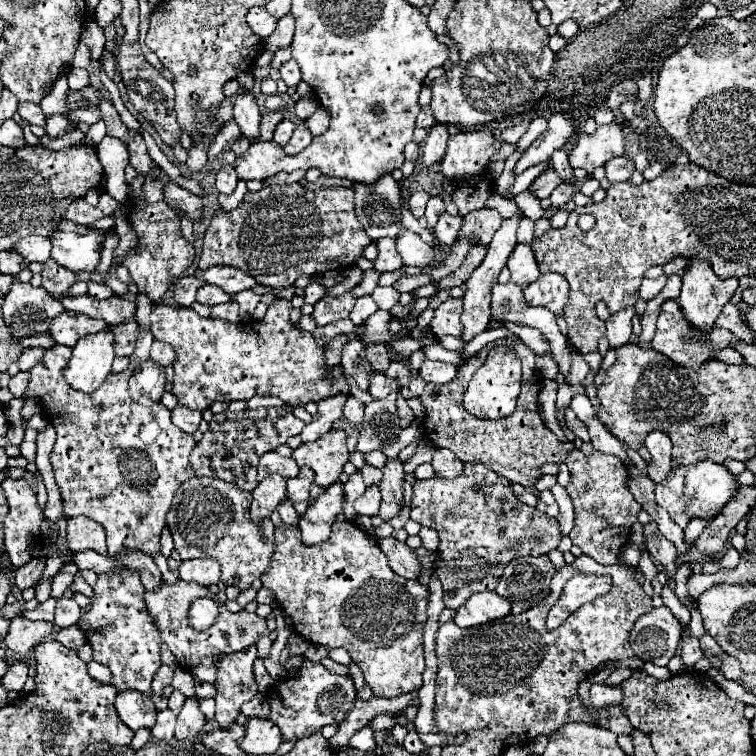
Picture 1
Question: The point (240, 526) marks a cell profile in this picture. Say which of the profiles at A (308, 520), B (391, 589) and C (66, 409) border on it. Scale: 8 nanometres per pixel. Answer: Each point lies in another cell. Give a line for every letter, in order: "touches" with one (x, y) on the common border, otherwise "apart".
A: apart
B: touches (273, 553)
C: touches (173, 497)

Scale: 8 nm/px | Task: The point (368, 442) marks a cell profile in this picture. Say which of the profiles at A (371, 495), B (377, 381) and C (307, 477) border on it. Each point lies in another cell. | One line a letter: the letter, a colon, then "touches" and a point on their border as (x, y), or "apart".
A: apart
B: touches (383, 397)
C: apart

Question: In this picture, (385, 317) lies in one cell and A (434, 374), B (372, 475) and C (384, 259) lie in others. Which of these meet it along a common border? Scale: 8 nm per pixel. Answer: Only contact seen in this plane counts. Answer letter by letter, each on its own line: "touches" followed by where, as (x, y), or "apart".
A: apart
B: apart
C: apart

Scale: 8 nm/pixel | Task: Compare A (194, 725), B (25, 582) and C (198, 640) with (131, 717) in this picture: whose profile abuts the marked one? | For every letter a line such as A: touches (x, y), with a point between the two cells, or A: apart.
A: apart
B: apart
C: apart

